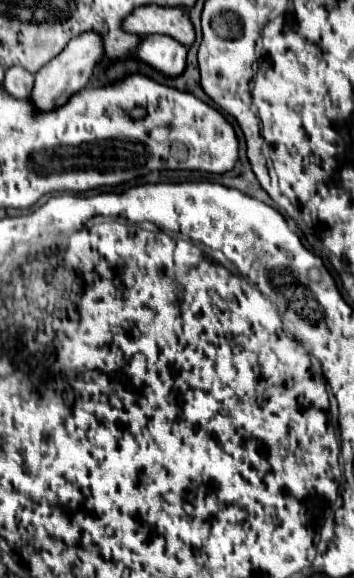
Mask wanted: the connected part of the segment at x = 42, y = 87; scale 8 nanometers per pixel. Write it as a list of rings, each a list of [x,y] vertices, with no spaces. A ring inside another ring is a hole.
[[[89,31],[89,33],[77,35],[67,45],[67,49],[63,49],[63,53],[53,57],[51,63],[47,63],[47,67],[35,73],[35,87],[31,91],[31,101],[43,111],[53,109],[55,105],[57,107],[63,105],[71,95],[81,91],[89,83],[89,79],[95,73],[95,67],[103,61],[103,57],[105,57],[105,49],[103,49],[103,37],[99,33]]]

